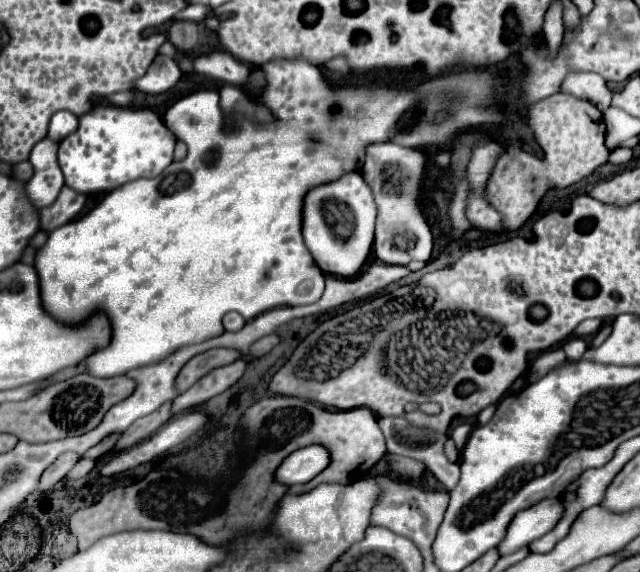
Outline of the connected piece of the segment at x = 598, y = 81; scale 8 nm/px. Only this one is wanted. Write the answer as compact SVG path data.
M570 70L568 76L562 82L562 92L570 92L576 98L590 100L592 104L598 106L598 110L604 110L610 106L612 92L608 90L604 78L592 72L580 72L580 70Z

